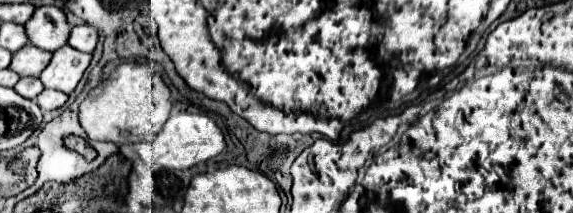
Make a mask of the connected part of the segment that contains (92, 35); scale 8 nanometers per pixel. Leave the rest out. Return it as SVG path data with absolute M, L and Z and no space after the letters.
M77 25L71 29L69 45L83 51L83 53L93 53L97 41L99 41L99 33L91 25Z

